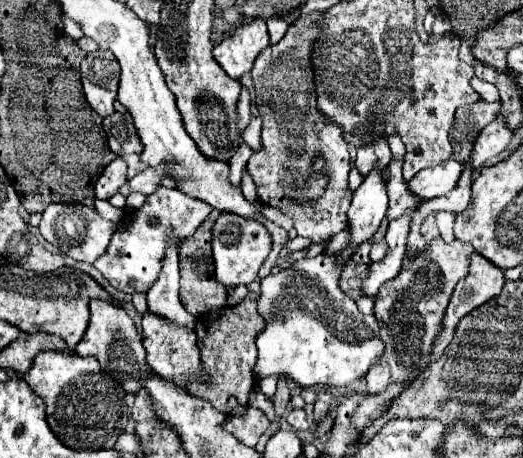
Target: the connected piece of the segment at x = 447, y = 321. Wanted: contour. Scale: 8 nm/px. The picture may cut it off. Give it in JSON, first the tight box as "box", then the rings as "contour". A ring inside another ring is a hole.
{"box":[432,252,504,360],"contour":[[[474,252],[470,256],[470,272],[466,278],[462,278],[456,284],[452,300],[446,308],[446,316],[444,316],[444,324],[442,324],[444,330],[436,340],[432,360],[442,356],[444,348],[452,340],[454,328],[458,326],[460,318],[466,316],[468,312],[472,312],[476,306],[498,296],[502,286],[504,286],[504,270],[496,268],[496,264],[492,264],[490,260],[484,260],[484,256]]]}

